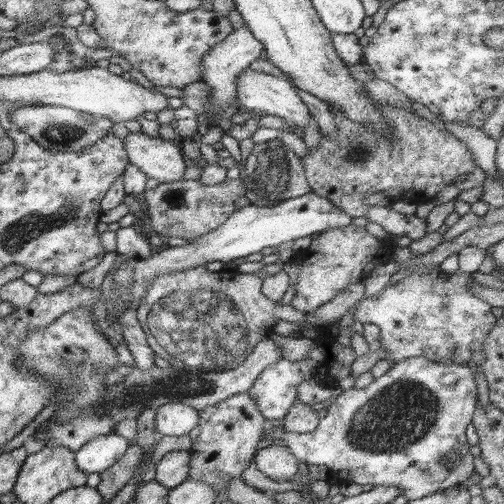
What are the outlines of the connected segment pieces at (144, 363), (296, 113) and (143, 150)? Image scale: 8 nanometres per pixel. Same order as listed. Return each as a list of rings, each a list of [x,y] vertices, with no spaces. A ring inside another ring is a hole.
[[[135,310],[123,312],[123,316],[119,318],[119,324],[121,324],[121,334],[123,334],[123,340],[129,348],[129,354],[135,360],[135,368],[149,370],[151,366],[155,366],[153,364],[153,352],[147,346],[145,332],[141,330],[139,320],[137,320],[137,312]]]
[[[251,68],[237,74],[235,98],[241,108],[249,108],[251,112],[275,114],[285,122],[295,122],[299,128],[305,128],[309,118],[309,108],[297,96],[295,86],[285,82],[285,78],[261,74]]]
[[[129,134],[123,146],[129,164],[137,166],[143,174],[155,178],[159,184],[181,180],[187,160],[179,140],[167,142],[161,138],[149,138],[147,134]]]

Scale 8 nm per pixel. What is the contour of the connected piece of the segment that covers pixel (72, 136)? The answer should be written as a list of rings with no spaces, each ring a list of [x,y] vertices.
[[[23,106],[11,114],[11,124],[17,126],[23,134],[35,140],[35,144],[39,144],[49,152],[67,152],[91,146],[103,136],[113,136],[113,126],[115,126],[115,122],[111,122],[105,116],[93,116],[63,106]]]

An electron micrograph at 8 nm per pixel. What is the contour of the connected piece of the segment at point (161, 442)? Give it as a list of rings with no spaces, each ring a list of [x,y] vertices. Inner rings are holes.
[[[187,434],[183,436],[159,436],[155,446],[147,454],[143,454],[143,460],[137,466],[135,472],[135,494],[141,486],[155,482],[155,468],[157,462],[167,454],[167,452],[189,452],[191,450],[191,440]]]

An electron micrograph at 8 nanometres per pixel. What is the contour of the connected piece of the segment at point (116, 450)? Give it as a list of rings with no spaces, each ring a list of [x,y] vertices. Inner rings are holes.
[[[115,432],[101,434],[91,438],[87,444],[81,444],[81,448],[75,452],[75,466],[83,474],[101,474],[103,470],[109,470],[129,448],[129,442]]]

